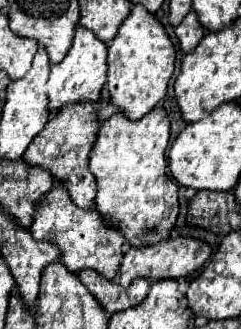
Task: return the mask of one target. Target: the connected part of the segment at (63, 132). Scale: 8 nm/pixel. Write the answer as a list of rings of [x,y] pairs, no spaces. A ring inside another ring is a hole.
[[[103,89],[101,101],[97,103],[73,103],[67,105],[61,113],[53,115],[45,129],[31,141],[27,147],[23,161],[31,167],[41,167],[51,173],[55,181],[59,181],[71,195],[71,201],[81,209],[91,209],[95,199],[95,177],[89,173],[89,153],[95,141],[95,133],[99,129],[97,115],[99,109],[107,103],[107,93]]]

